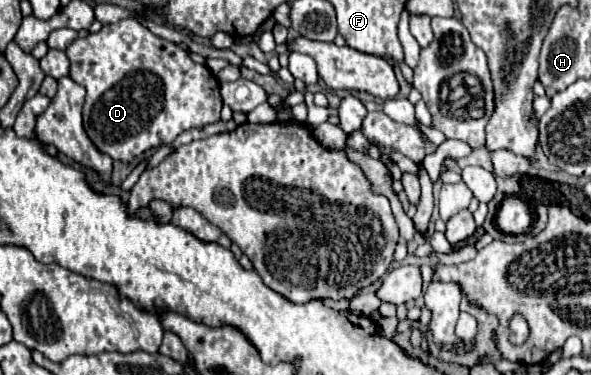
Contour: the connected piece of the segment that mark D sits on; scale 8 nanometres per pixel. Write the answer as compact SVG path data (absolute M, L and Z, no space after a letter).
M134 17L104 25L98 33L90 33L84 39L72 41L66 49L66 55L72 65L70 77L86 89L86 101L82 111L84 129L92 143L112 159L128 163L130 159L148 149L174 141L174 137L186 129L204 127L220 119L222 97L220 83L214 73L206 65L194 63L180 45L174 45L154 35Z

